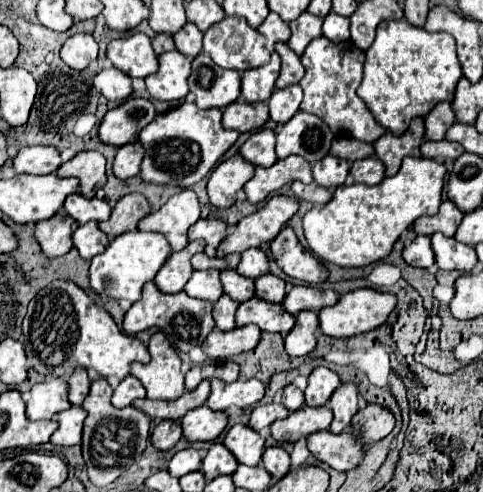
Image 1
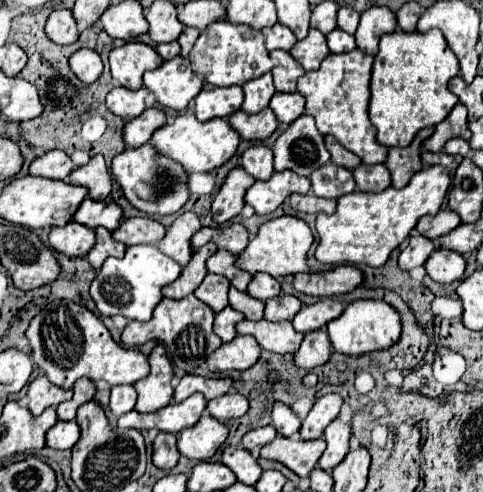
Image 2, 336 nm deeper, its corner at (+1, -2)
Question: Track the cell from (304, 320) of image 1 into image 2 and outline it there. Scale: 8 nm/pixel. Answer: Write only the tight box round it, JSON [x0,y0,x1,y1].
[295,329,331,371]

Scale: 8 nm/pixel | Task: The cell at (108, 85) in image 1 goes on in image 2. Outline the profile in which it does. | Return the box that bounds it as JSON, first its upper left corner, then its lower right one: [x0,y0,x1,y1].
[107,87,147,119]

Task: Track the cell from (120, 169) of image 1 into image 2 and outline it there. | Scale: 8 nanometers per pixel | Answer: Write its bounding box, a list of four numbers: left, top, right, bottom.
[111,143,189,215]

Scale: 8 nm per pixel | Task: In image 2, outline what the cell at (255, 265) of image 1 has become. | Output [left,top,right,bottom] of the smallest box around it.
[247,273,281,301]

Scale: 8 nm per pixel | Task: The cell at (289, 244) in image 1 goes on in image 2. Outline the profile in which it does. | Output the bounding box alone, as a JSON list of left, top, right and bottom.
[293,267,363,297]

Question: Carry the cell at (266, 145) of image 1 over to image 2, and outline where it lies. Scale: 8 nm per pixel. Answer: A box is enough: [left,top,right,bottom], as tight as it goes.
[241,145,273,181]

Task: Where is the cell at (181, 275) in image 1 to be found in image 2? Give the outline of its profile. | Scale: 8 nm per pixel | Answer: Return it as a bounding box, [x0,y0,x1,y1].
[163,243,217,299]

